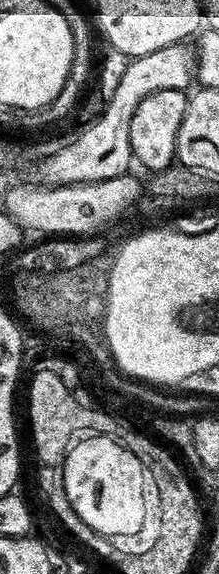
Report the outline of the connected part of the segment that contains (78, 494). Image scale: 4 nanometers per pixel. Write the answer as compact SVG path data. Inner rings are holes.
M93 434L88 437L90 440L84 438L78 439L76 443L70 447L68 454L63 461L63 467L60 469L61 476L59 476L60 483L65 485L67 490L67 498L71 502L71 506L75 510L75 514L79 514L79 518L87 526L91 526L91 530L95 530L100 536L108 536L110 538L118 538L117 536L133 536L145 524L145 472L147 476L146 465L139 462L139 458L135 454L131 454L131 450L125 445L120 444L114 437L104 434Z

